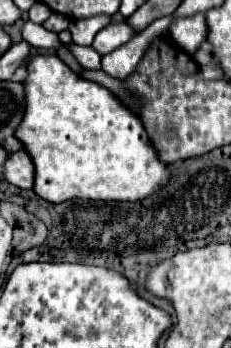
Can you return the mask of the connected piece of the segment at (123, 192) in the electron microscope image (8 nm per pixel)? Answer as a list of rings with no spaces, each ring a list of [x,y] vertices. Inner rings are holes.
[[[45,54],[45,56],[33,56],[29,62],[27,62],[27,78],[23,80],[25,82],[25,114],[23,114],[23,120],[21,124],[17,126],[17,140],[25,146],[27,154],[31,156],[33,160],[33,166],[35,166],[35,184],[33,184],[33,192],[37,196],[41,196],[43,200],[47,202],[53,202],[53,204],[61,204],[65,200],[71,200],[71,198],[83,198],[83,200],[105,200],[105,202],[137,202],[141,198],[147,198],[149,194],[153,194],[155,190],[159,190],[165,180],[169,178],[169,166],[165,166],[159,158],[157,158],[157,152],[151,148],[151,144],[147,142],[147,134],[145,134],[145,128],[141,128],[141,120],[137,118],[137,114],[133,114],[131,110],[127,110],[125,106],[121,106],[121,102],[103,86],[95,84],[95,82],[89,82],[89,80],[83,80],[79,78],[69,66],[65,66],[57,56],[51,56],[51,54]]]

